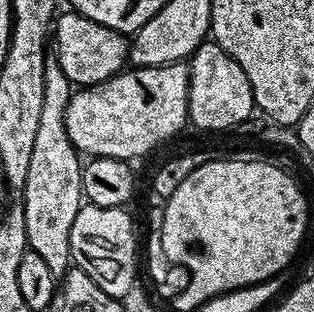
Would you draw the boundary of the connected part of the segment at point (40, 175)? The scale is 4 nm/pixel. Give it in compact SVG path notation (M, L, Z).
M46 54L43 69L43 110L39 112L39 129L35 132L35 149L31 149L31 165L27 168L23 192L25 242L28 250L39 253L39 257L43 257L43 262L51 268L51 273L58 277L64 275L71 266L71 225L83 204L83 159L71 137L67 137L65 124L67 105L73 92L74 88L67 73L63 73L56 54Z

